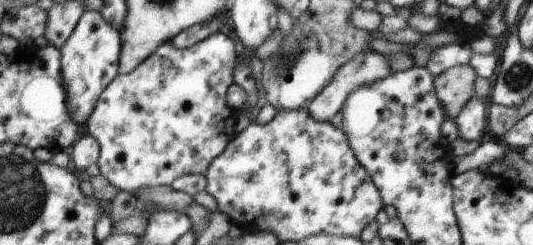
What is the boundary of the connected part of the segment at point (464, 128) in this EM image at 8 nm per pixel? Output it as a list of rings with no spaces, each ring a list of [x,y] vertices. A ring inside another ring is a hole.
[[[474,96],[455,119],[463,140],[481,140],[486,126],[485,100]]]

